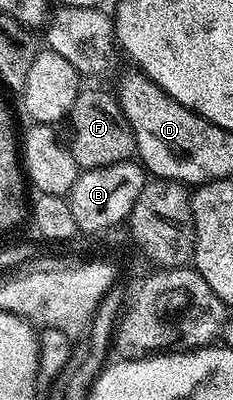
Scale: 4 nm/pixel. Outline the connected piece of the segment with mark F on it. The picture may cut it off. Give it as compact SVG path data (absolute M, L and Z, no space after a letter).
M82 89L69 112L67 122L73 125L73 139L68 140L67 147L81 170L128 162L134 157L137 145L131 124L127 124L127 116L123 116L116 97L110 91L109 94L105 90Z

